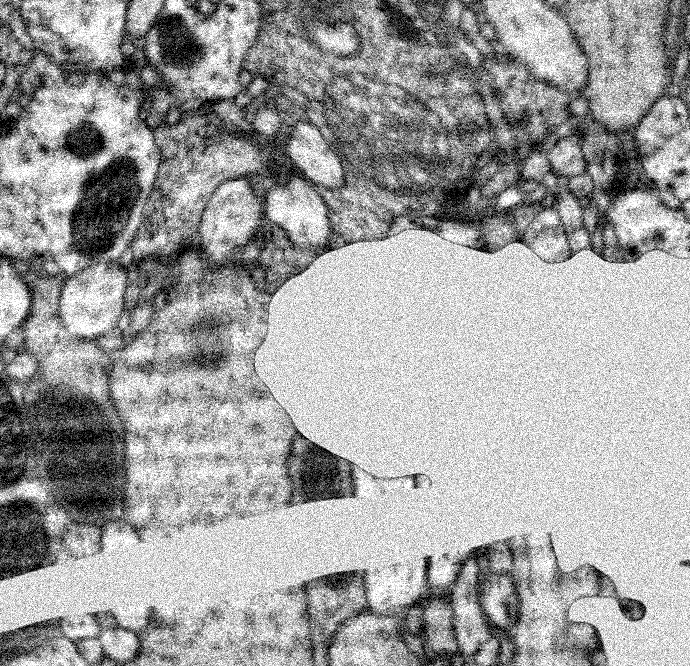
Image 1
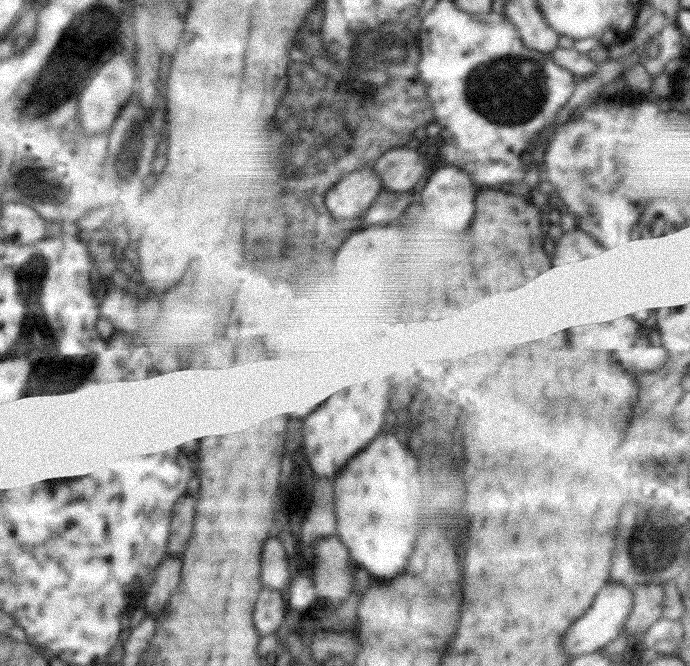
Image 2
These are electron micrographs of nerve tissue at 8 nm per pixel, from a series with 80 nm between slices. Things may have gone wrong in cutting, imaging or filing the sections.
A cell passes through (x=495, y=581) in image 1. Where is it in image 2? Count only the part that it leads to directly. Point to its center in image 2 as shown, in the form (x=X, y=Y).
(x=269, y=612)

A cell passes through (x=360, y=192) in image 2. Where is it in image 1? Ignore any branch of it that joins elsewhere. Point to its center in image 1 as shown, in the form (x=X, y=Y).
(x=314, y=157)

